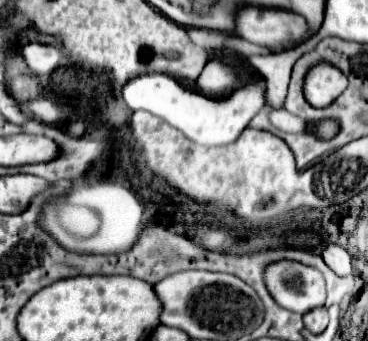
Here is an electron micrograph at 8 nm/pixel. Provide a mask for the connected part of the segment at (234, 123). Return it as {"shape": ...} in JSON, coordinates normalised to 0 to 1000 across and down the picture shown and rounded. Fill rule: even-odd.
{"shape":[[[386,214],[332,255],[332,279],[359,326],[408,326],[413,337],[429,337],[473,367],[511,408],[560,431],[630,419],[668,378],[679,349],[723,308],[723,261],[707,243],[668,243],[663,261],[641,261],[641,273],[630,273],[625,284],[571,290],[543,279],[538,267],[495,255],[457,214]]]}

